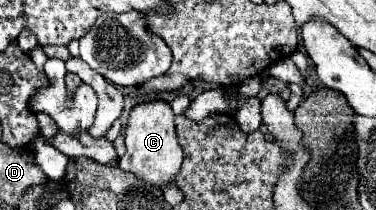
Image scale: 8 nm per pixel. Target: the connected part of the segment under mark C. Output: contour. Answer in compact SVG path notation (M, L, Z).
M146 102L138 104L128 118L126 126L126 154L120 156L120 170L132 172L140 180L162 188L166 184L172 184L180 172L182 166L182 148L178 144L176 128L174 128L174 112L166 102Z

